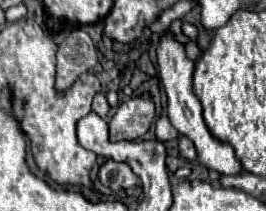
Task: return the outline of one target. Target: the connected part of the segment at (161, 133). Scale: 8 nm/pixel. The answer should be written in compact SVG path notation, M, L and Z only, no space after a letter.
M159 117L157 119L157 139L159 141L171 141L171 139L177 139L179 137L179 133L177 133L177 129L169 123L169 119L167 117Z

